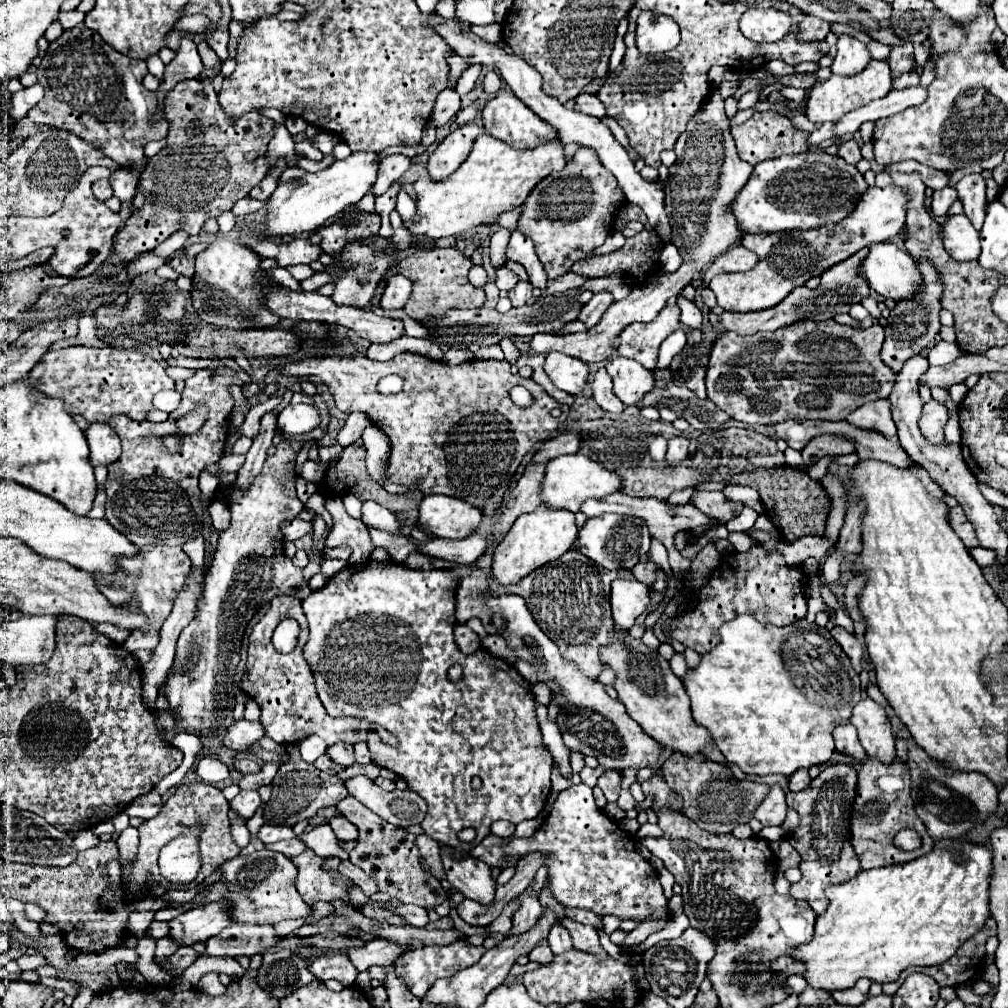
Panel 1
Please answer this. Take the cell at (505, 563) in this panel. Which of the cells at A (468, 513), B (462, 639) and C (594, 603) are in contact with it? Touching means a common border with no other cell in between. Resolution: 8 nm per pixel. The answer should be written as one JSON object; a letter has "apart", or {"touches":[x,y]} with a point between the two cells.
{"A":"apart","B":"apart","C":{"touches":[530,572]}}

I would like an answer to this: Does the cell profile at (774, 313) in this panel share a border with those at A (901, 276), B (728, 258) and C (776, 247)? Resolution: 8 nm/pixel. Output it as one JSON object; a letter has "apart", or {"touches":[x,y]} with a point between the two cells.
{"A":{"touches":[862,276]},"B":"apart","C":{"touches":[764,308]}}

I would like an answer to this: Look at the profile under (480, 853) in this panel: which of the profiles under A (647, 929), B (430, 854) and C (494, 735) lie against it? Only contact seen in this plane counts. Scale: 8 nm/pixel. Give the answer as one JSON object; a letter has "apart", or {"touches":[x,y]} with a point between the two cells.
{"A":{"touches":[646,920]},"B":"apart","C":{"touches":[478,842]}}

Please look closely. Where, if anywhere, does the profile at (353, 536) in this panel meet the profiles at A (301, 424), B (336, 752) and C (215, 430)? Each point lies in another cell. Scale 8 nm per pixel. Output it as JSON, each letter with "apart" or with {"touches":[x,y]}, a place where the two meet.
{"A":"apart","B":"apart","C":"apart"}

